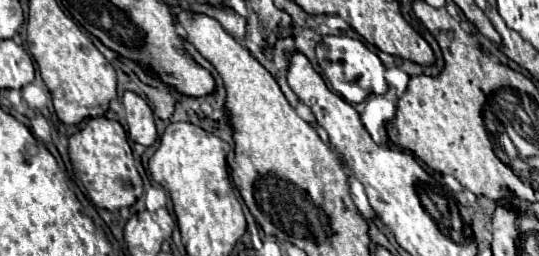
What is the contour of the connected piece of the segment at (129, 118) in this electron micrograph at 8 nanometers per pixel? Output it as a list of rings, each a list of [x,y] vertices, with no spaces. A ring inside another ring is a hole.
[[[126,91],[124,97],[115,99],[110,103],[109,111],[112,112],[111,116],[107,116],[118,121],[134,143],[150,147],[157,140],[154,113],[140,95]]]

